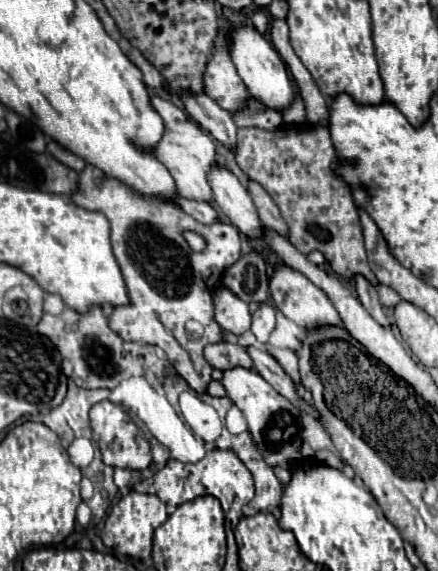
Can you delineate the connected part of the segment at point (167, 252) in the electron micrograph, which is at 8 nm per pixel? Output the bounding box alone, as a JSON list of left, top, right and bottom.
[71,164,241,392]

